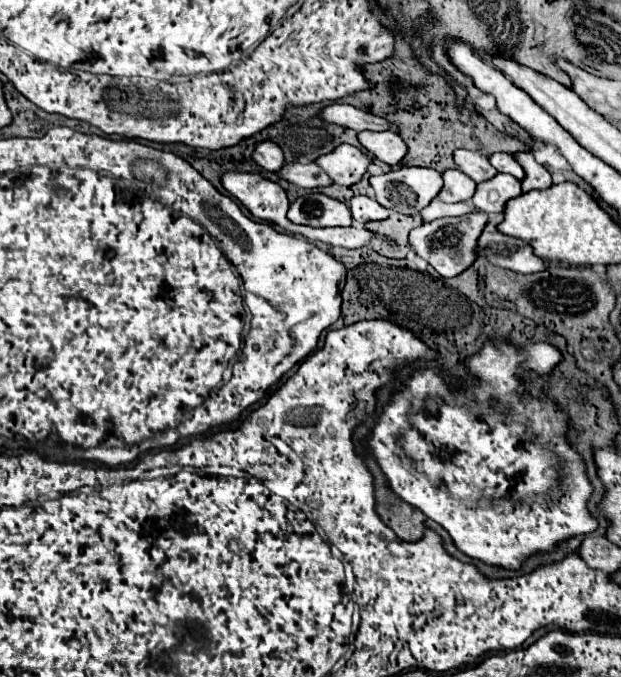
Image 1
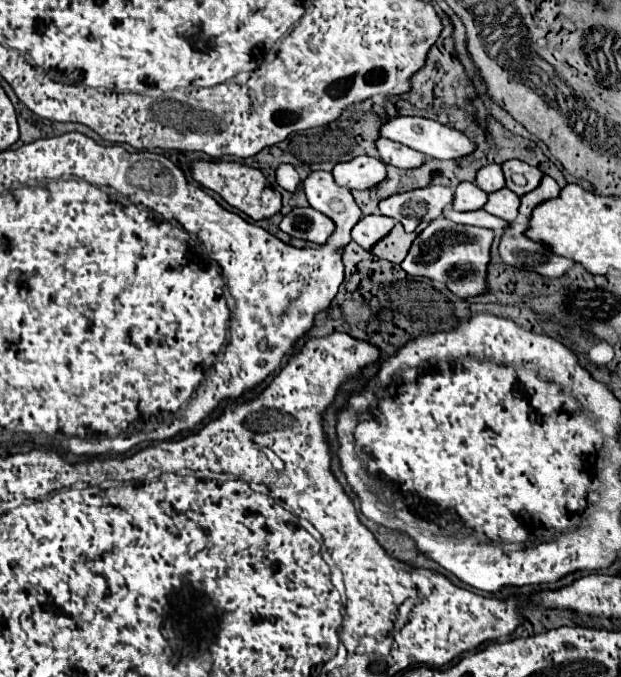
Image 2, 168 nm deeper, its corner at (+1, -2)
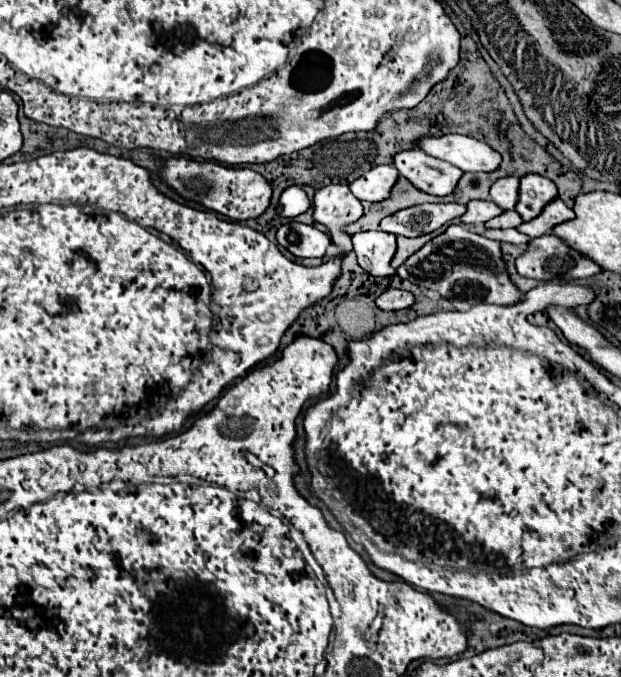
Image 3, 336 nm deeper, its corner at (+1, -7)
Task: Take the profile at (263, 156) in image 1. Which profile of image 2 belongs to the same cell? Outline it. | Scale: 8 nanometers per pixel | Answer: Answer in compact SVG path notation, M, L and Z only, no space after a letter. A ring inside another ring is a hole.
M289 163L279 165L277 171L275 171L275 177L277 177L277 183L279 183L283 189L287 189L287 191L295 191L297 185L301 183L301 179L299 179L295 167L289 165Z

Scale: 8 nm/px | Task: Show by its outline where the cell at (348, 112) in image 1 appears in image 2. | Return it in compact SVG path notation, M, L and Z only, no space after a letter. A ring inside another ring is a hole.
M393 117L381 123L379 135L437 159L465 157L475 149L463 133L423 117Z

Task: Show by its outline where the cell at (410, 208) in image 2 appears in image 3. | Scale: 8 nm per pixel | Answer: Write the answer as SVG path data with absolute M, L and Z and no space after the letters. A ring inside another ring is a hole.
M421 204L383 218L381 230L395 236L417 238L439 230L443 224L459 218L461 214L465 214L465 206L461 204Z

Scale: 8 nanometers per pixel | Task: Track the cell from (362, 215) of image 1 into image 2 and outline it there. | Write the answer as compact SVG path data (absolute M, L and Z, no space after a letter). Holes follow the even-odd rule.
M363 215L361 221L351 229L353 241L357 241L363 249L371 249L381 237L385 237L393 229L395 221L391 217L381 215Z

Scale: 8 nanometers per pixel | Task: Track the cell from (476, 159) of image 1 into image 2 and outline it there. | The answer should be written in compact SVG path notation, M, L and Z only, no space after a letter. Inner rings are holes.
M483 165L481 169L477 169L475 183L485 193L491 193L491 191L505 187L505 177L503 177L503 171L501 171L499 165Z

